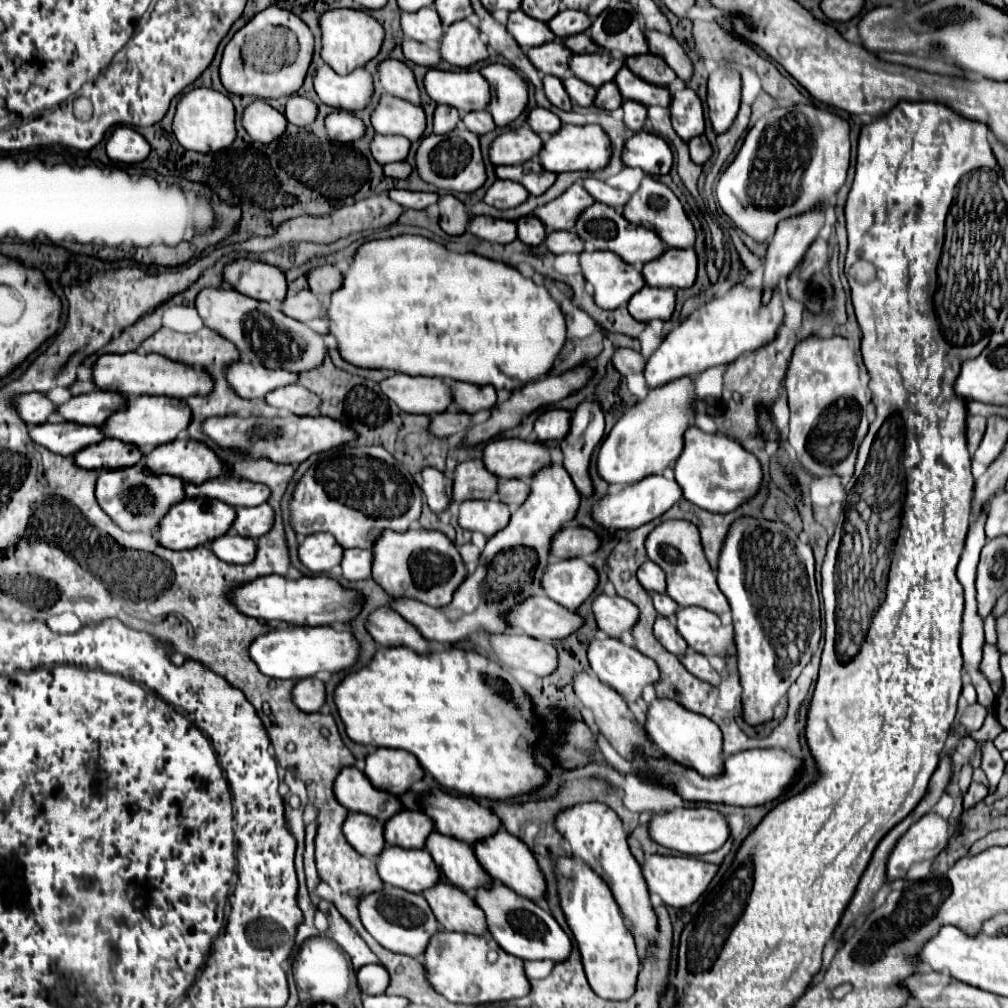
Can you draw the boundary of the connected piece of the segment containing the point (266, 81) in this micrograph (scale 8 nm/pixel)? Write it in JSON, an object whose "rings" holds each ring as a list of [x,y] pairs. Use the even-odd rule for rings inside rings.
{"rings":[[[269,6],[253,20],[249,20],[239,32],[235,32],[235,36],[225,46],[221,62],[221,82],[229,94],[239,96],[247,94],[265,100],[293,96],[305,82],[309,64],[313,60],[313,50],[315,38],[309,26],[293,12],[279,6]],[[247,38],[257,38],[257,46],[253,46],[249,52]]]}

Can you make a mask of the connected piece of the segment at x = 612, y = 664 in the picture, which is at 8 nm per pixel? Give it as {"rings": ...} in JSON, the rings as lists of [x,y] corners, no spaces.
{"rings":[[[603,638],[603,640],[593,640],[589,646],[589,662],[591,662],[591,670],[597,674],[597,678],[605,684],[609,684],[613,690],[617,690],[625,700],[629,702],[637,702],[643,694],[643,688],[649,684],[655,684],[659,680],[659,668],[657,664],[647,658],[645,654],[641,654],[635,648],[625,646],[621,640],[613,640],[613,638]]]}

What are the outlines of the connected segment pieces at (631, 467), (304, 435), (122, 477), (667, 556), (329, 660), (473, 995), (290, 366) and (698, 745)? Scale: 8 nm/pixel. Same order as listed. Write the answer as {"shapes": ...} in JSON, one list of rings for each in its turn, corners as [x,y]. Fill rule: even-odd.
{"shapes":[[[[691,376],[673,380],[661,388],[651,388],[643,400],[623,412],[615,428],[601,444],[597,458],[599,474],[609,484],[631,484],[643,480],[645,476],[661,474],[667,466],[675,464],[683,450],[683,434],[687,428],[695,426],[697,402],[695,380]]],[[[217,416],[203,422],[203,432],[223,448],[239,448],[253,456],[267,456],[273,462],[281,464],[301,464],[311,454],[327,452],[335,446],[349,444],[357,434],[353,428],[341,420],[329,416],[281,416],[281,418],[263,418],[263,416]]],[[[135,464],[131,468],[105,470],[99,474],[97,502],[107,516],[125,532],[153,532],[169,512],[173,504],[185,500],[185,484],[177,476],[151,474],[145,466]]],[[[667,520],[667,522],[659,524],[649,534],[645,546],[647,546],[649,560],[659,564],[663,568],[663,572],[667,574],[667,594],[681,608],[699,606],[699,608],[705,608],[705,610],[715,612],[715,614],[725,614],[731,610],[727,598],[723,596],[723,592],[717,586],[717,576],[705,558],[699,528],[693,522]]],[[[295,626],[289,630],[275,630],[257,638],[249,654],[259,670],[271,678],[303,680],[319,672],[341,672],[359,660],[361,644],[349,630],[335,630],[333,626]]],[[[437,932],[433,940],[429,942],[425,950],[425,972],[429,976],[429,982],[433,988],[445,996],[451,1002],[459,1004],[485,1004],[485,1002],[501,1002],[501,1000],[513,1000],[513,998],[523,998],[529,994],[531,986],[525,976],[525,966],[523,960],[517,956],[507,954],[491,936],[469,936],[469,934],[459,934],[459,932]],[[497,952],[497,958],[491,960],[489,954]]],[[[205,288],[199,292],[195,306],[203,324],[233,342],[241,354],[249,356],[249,360],[261,362],[267,368],[283,368],[289,372],[307,372],[323,364],[327,354],[323,334],[285,316],[267,302],[243,296],[233,288]]],[[[653,700],[645,718],[645,730],[653,744],[673,762],[699,772],[703,778],[715,778],[723,774],[723,734],[709,718],[681,708],[673,700]]]]}

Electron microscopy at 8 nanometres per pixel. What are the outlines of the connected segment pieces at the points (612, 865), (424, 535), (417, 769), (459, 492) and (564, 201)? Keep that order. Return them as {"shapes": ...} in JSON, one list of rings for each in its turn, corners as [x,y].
{"shapes":[[[[585,802],[577,804],[569,810],[563,810],[555,820],[557,830],[561,836],[569,842],[573,856],[581,862],[585,862],[595,874],[599,874],[605,884],[609,884],[609,890],[623,914],[623,918],[631,924],[633,938],[643,944],[645,948],[655,944],[657,936],[657,914],[649,900],[647,882],[641,874],[641,866],[633,858],[629,846],[627,846],[627,834],[623,830],[621,818],[605,804],[601,802]]],[[[407,530],[383,532],[373,546],[373,580],[395,600],[413,598],[433,608],[443,608],[451,602],[453,592],[467,578],[467,564],[457,552],[457,546],[437,530]]],[[[377,748],[367,756],[365,774],[375,788],[395,796],[403,796],[425,776],[419,760],[413,754],[389,748]]],[[[467,460],[455,468],[453,476],[453,502],[463,500],[489,500],[497,498],[499,480],[491,474],[481,460]]],[[[577,182],[553,202],[537,208],[535,214],[541,218],[541,222],[547,226],[549,232],[573,230],[581,212],[593,204],[595,204],[595,198],[583,188],[581,182]]]]}

